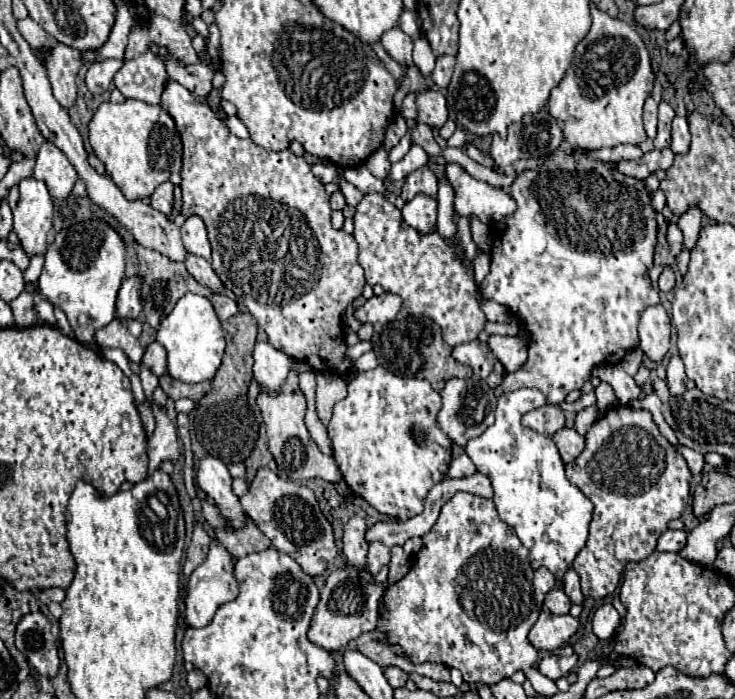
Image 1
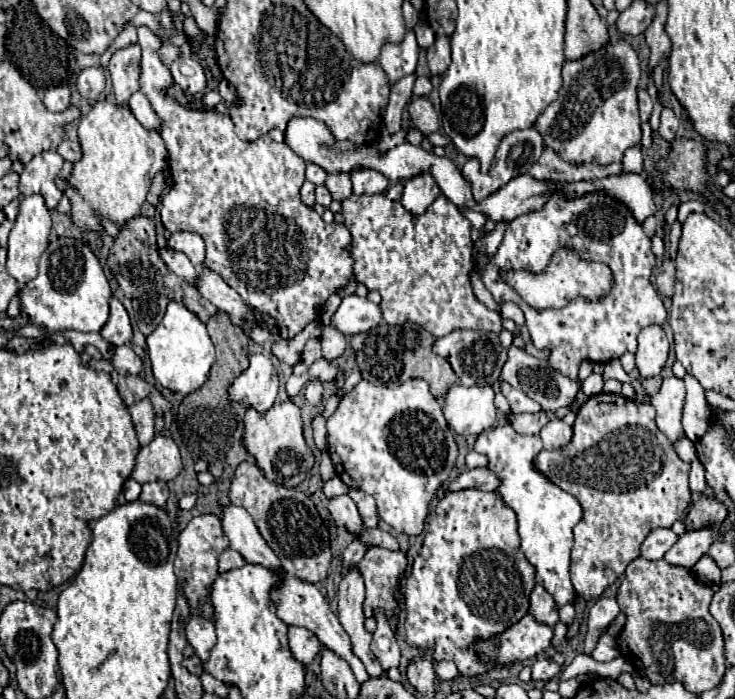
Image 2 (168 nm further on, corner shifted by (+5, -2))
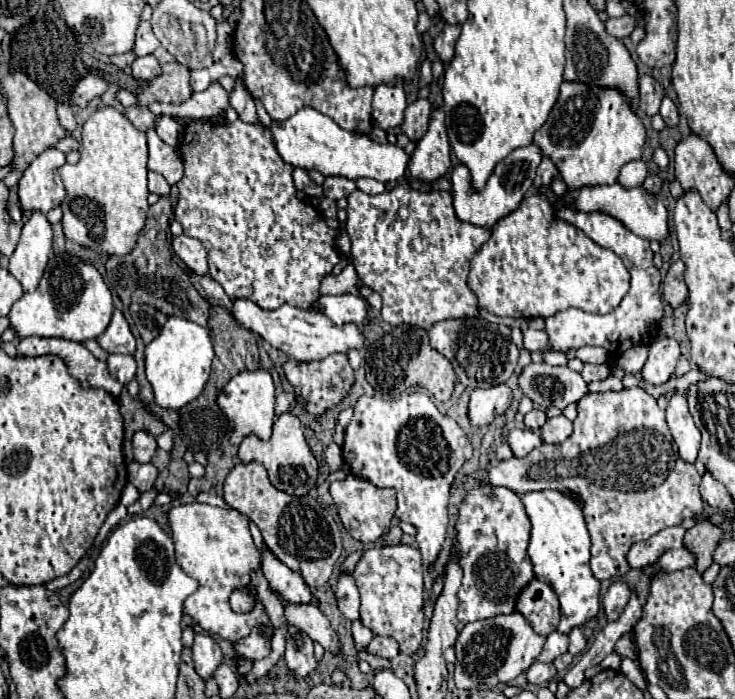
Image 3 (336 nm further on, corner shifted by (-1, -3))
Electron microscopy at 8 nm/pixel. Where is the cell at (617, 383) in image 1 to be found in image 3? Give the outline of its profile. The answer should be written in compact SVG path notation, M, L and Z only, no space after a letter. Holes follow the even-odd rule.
M551 351L543 353L544 362L552 366L567 365L568 360L563 352Z

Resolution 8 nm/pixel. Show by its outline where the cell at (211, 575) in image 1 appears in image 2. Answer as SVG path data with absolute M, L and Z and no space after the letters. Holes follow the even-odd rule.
M190 617L186 625L186 639L192 645L194 653L204 663L210 657L212 645L216 645L216 631L214 625L204 617Z

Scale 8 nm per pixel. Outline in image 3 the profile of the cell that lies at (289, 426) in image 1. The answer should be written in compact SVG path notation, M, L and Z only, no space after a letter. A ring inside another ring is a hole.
M284 412L276 418L270 440L262 440L254 434L246 436L238 448L238 456L242 462L260 462L268 470L270 482L286 494L304 496L316 484L316 458L304 438L302 422L292 412Z

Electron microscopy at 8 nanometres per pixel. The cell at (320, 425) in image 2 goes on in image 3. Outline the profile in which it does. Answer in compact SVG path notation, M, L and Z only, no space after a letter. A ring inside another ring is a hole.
M330 444L326 448L326 462L328 462L330 470L336 470L336 468L342 466L342 452L340 452L338 444Z

